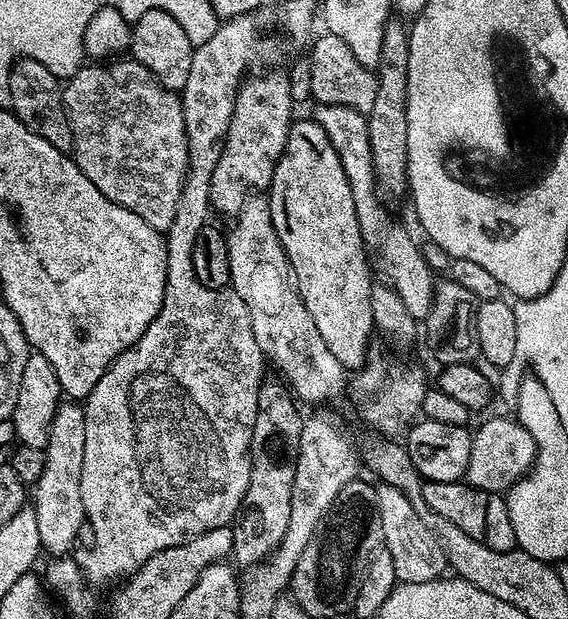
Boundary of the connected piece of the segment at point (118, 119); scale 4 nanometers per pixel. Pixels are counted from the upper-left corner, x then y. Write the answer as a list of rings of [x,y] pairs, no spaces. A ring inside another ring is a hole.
[[[117,58],[112,62],[93,62],[88,66],[83,66],[73,76],[68,77],[63,91],[65,93],[65,112],[69,116],[69,125],[73,131],[71,159],[77,163],[79,170],[83,170],[83,174],[87,174],[87,178],[91,178],[91,182],[95,182],[95,186],[99,186],[101,193],[111,202],[139,214],[151,226],[168,230],[175,222],[179,198],[185,185],[185,175],[189,173],[189,139],[185,129],[180,95],[176,91],[164,88],[150,68],[143,66],[138,60],[132,58]]]

